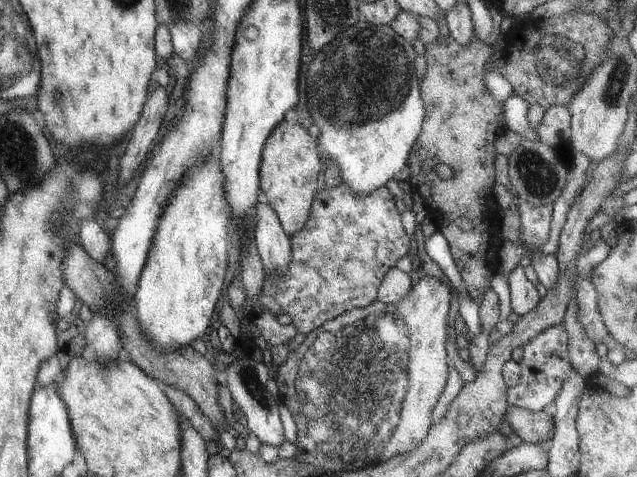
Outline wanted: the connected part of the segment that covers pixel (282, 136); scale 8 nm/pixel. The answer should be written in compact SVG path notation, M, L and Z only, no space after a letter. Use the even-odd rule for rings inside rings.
M281 120L264 141L258 171L260 190L266 195L266 200L288 236L298 232L309 215L323 160L319 154L316 141L298 123L289 124Z

